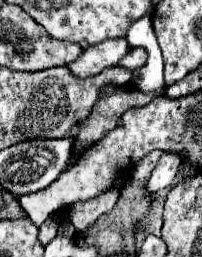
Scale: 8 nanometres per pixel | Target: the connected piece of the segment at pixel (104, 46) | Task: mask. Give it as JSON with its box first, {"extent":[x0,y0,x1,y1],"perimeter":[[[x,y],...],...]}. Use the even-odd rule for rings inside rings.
{"extent":[67,38,131,78],"perimeter":[[[115,38],[109,42],[101,42],[97,46],[89,46],[67,68],[79,78],[87,78],[87,76],[99,74],[109,66],[117,66],[129,52],[131,52],[129,42],[125,42],[125,38]]]}

